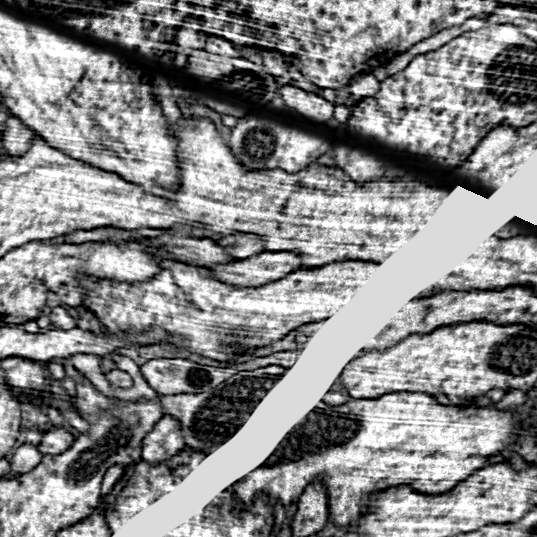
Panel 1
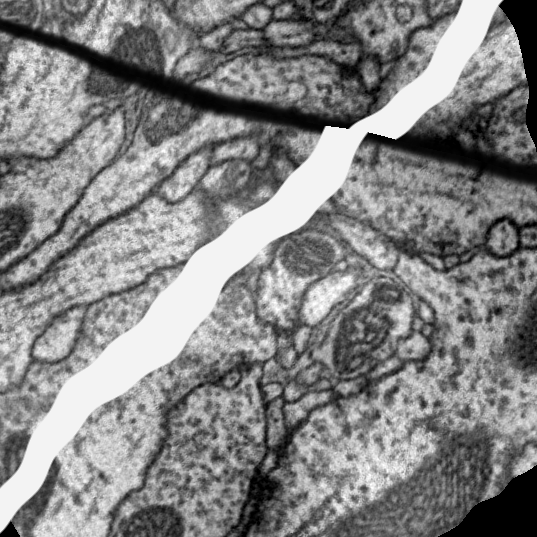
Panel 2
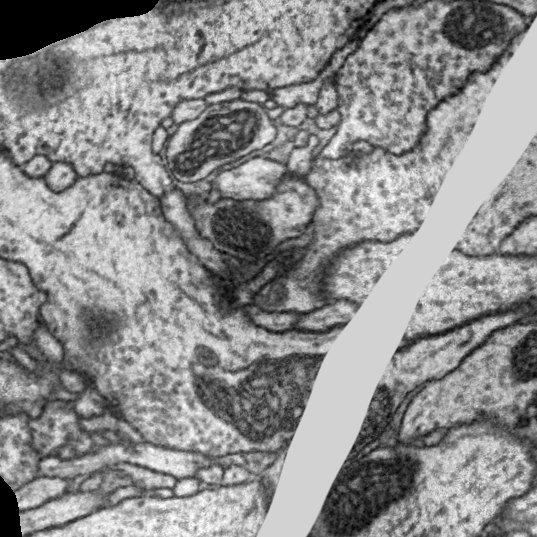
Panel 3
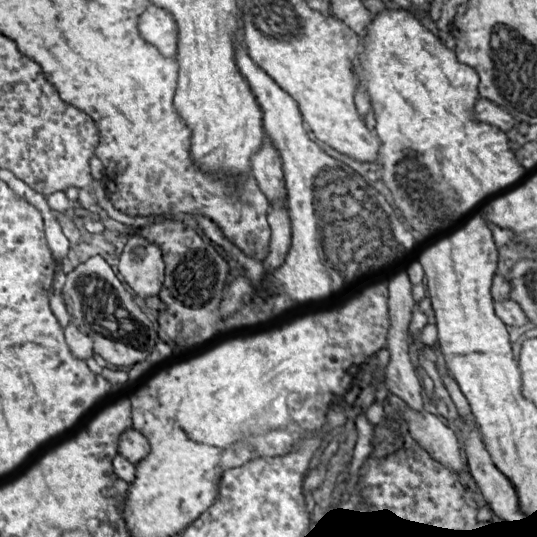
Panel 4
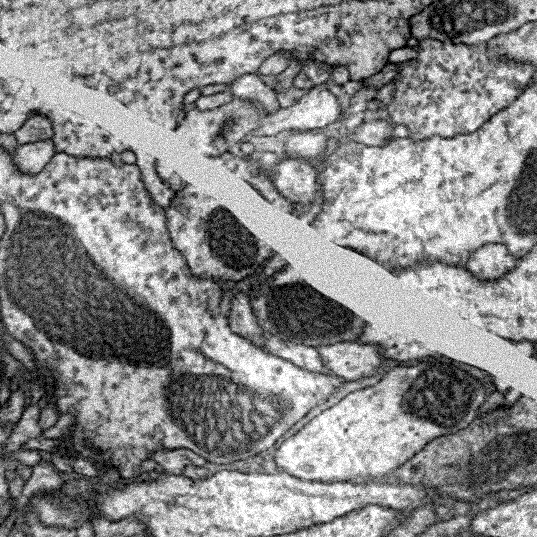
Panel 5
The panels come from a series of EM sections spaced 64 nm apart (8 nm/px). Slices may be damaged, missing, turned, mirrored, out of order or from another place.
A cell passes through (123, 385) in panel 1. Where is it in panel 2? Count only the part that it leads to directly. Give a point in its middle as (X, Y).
(211, 41)

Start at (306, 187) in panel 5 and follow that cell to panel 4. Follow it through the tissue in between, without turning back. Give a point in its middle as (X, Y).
(141, 261)

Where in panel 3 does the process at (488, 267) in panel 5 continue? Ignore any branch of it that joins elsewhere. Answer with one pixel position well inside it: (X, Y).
(533, 235)

